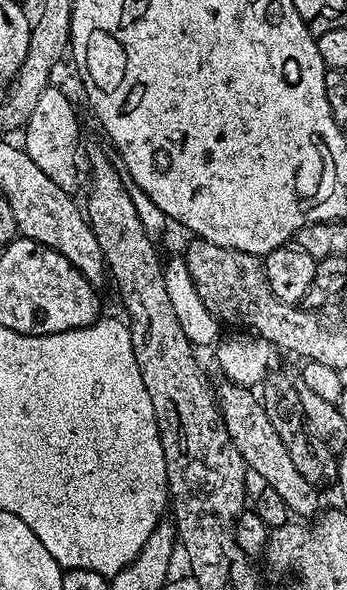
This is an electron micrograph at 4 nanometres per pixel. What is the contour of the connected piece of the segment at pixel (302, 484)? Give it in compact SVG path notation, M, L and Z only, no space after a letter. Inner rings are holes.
M223 381L223 384L217 387L217 398L219 412L223 414L225 421L225 429L229 429L229 437L237 453L241 453L241 457L247 462L248 468L254 474L256 471L264 479L262 482L266 486L277 491L292 516L314 517L320 514L320 492L303 476L301 469L293 465L293 457L289 457L289 449L285 449L285 441L277 437L277 429L273 429L272 423L269 422L260 396L250 387L239 387L236 383Z

